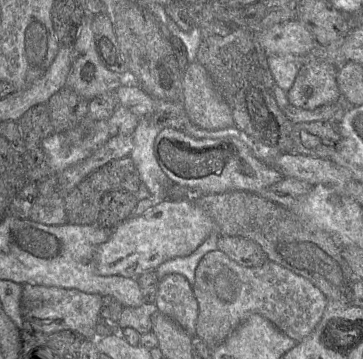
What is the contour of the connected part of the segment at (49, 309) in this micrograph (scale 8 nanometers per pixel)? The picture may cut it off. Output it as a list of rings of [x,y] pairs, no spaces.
[[[26,284],[22,288],[21,313],[28,331],[44,334],[70,330],[86,339],[96,339],[96,327],[101,319],[103,296],[77,289]]]

